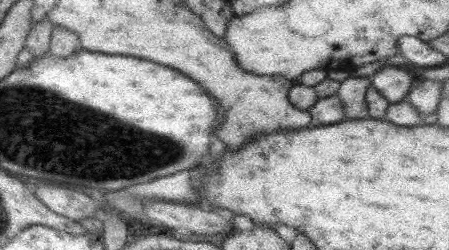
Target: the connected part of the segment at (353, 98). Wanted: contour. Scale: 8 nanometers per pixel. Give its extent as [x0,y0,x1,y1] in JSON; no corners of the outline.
[336,76,371,119]

